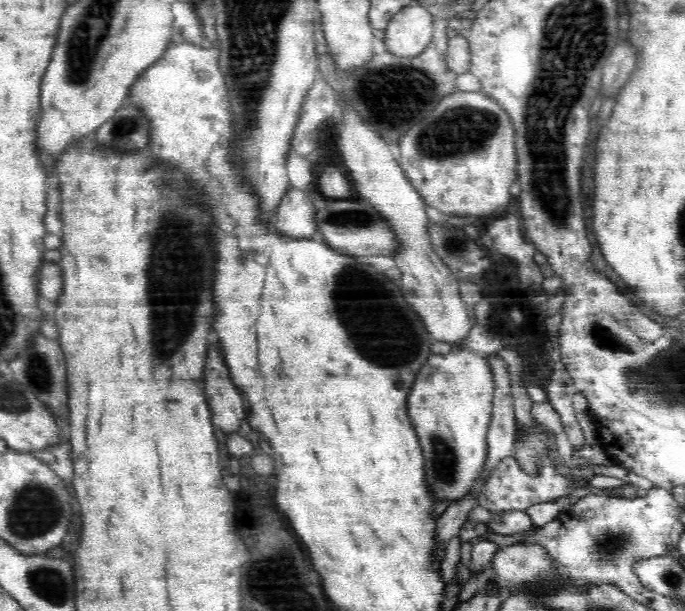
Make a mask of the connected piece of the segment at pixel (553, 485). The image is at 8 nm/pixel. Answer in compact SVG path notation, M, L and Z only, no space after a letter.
M513 457L502 458L492 470L488 480L485 480L478 495L478 506L489 510L494 515L502 512L512 512L512 510L526 510L535 504L556 502L560 498L568 497L568 490L572 486L582 484L584 480L578 480L574 476L564 477L558 474L556 465L556 461L547 459L541 467L540 475L530 476L518 467L518 463Z

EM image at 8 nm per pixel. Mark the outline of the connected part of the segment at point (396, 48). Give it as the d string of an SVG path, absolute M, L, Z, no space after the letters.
M416 2L401 8L386 26L386 51L398 57L415 57L432 42L434 17Z

